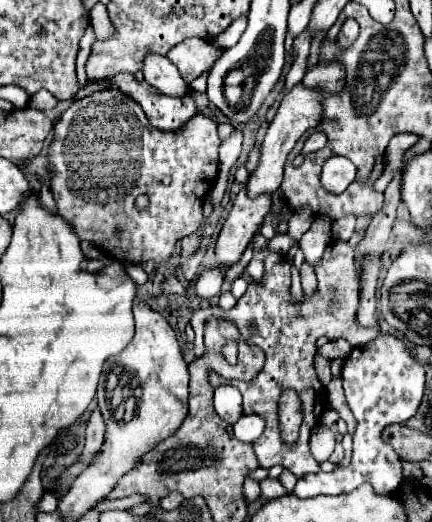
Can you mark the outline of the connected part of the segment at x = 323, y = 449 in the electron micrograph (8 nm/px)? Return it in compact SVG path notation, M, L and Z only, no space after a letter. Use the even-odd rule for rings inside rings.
M318 425L316 431L312 431L312 435L310 435L310 453L312 453L312 457L318 463L330 459L332 451L334 451L334 443L336 443L334 433L328 427Z

